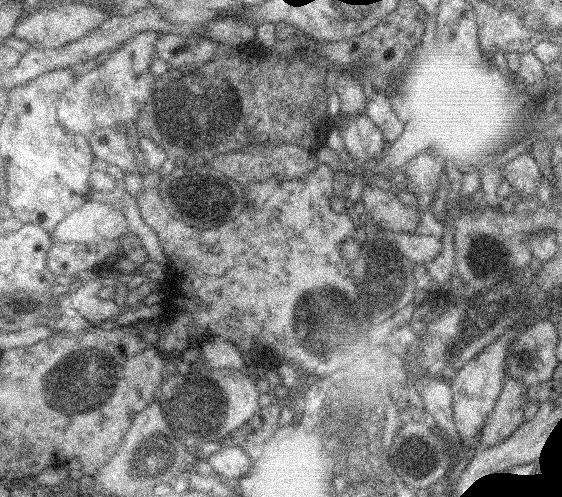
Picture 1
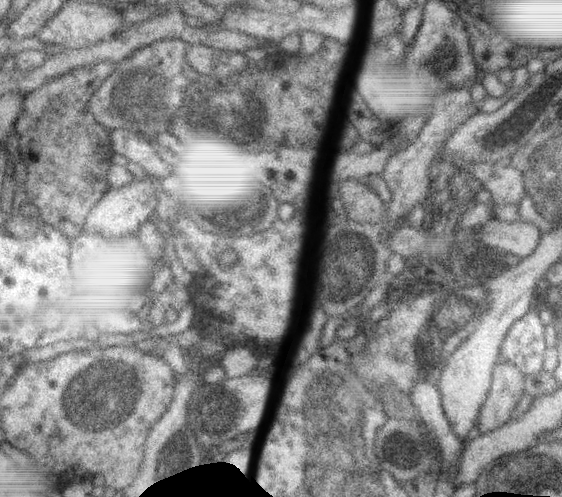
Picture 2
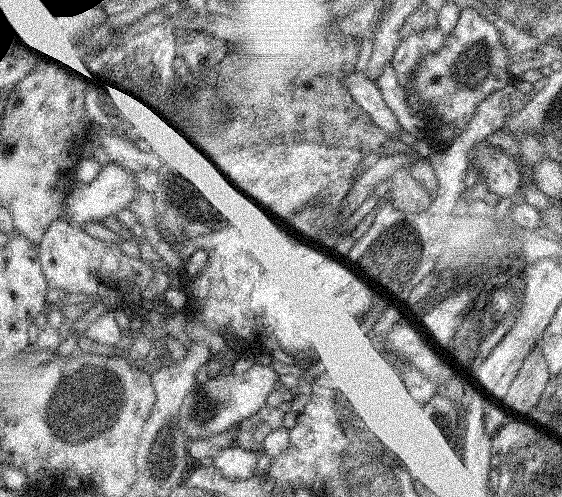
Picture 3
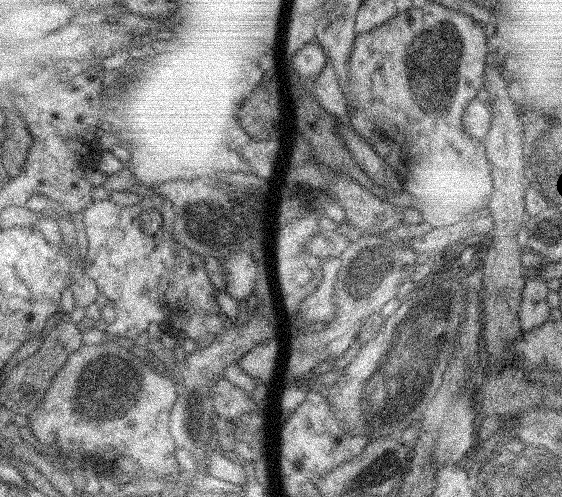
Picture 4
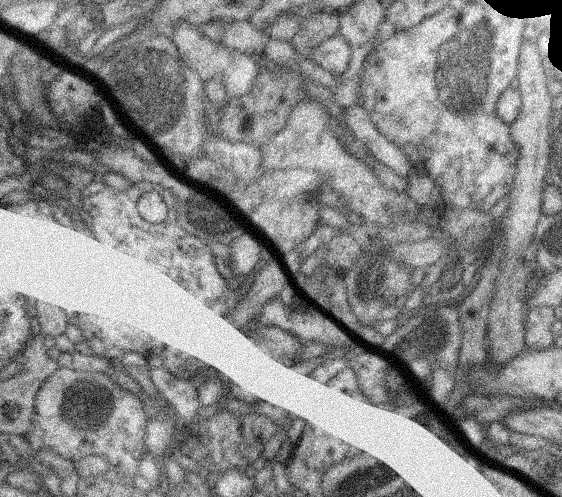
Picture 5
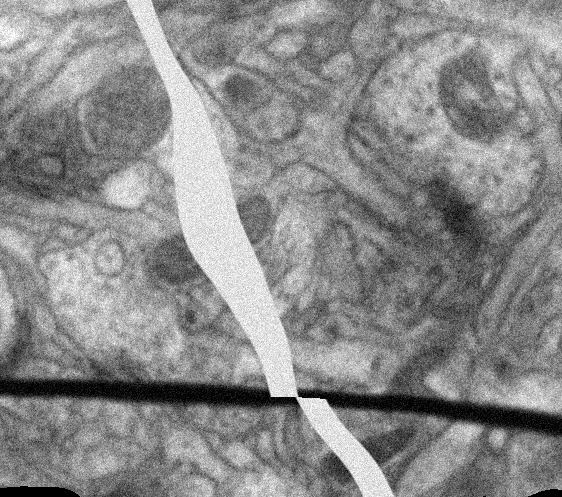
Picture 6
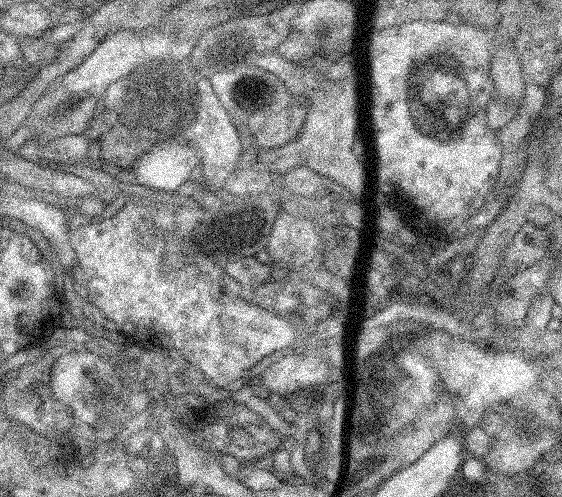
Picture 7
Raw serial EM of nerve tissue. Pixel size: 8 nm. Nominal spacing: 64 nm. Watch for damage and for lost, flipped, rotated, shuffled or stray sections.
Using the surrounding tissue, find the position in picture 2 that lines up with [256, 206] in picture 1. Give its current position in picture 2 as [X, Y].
[291, 212]

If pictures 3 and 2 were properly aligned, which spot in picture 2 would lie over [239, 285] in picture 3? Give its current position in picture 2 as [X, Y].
[280, 290]

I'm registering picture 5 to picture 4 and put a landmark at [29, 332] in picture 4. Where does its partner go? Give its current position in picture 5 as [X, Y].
[0, 359]

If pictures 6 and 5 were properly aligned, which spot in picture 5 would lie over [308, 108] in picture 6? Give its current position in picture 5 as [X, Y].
[296, 99]

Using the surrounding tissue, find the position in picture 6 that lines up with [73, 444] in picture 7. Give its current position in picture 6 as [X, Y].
[52, 427]

